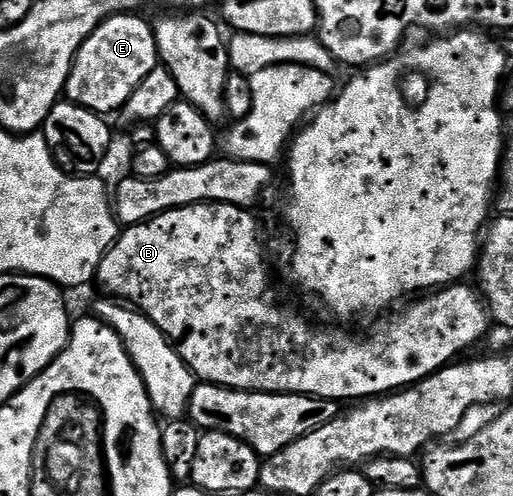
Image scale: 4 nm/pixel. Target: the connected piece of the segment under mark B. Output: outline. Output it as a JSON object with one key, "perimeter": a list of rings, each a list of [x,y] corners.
{"perimeter":[[[194,204],[193,206],[185,206],[184,208],[178,208],[177,210],[169,210],[168,212],[162,212],[157,214],[151,220],[146,220],[140,224],[132,224],[130,226],[124,227],[119,233],[119,239],[116,240],[115,245],[108,250],[106,254],[101,258],[99,263],[99,270],[97,273],[97,284],[100,284],[104,288],[106,295],[108,297],[114,298],[119,302],[126,302],[130,307],[134,308],[135,311],[141,313],[145,318],[149,318],[149,322],[153,322],[153,326],[157,326],[157,330],[161,330],[161,334],[165,334],[167,339],[175,345],[177,354],[185,362],[185,366],[189,366],[189,370],[193,373],[196,378],[198,378],[204,384],[218,384],[221,388],[236,388],[237,390],[245,390],[246,392],[295,392],[299,396],[316,396],[322,400],[338,400],[340,402],[346,402],[346,400],[355,400],[351,402],[362,402],[368,398],[378,398],[380,396],[386,396],[392,392],[398,392],[405,388],[410,388],[412,384],[420,384],[427,376],[432,376],[435,372],[440,372],[443,368],[446,368],[448,364],[458,361],[460,357],[464,354],[462,352],[467,352],[475,343],[486,341],[487,333],[491,331],[493,327],[493,321],[491,318],[490,311],[480,293],[476,291],[474,287],[470,288],[470,283],[460,282],[458,284],[449,284],[445,288],[441,288],[432,291],[430,294],[420,295],[418,298],[412,299],[410,303],[406,305],[407,309],[404,310],[400,316],[395,316],[391,321],[383,320],[375,329],[372,330],[368,336],[354,336],[351,332],[342,332],[339,328],[314,328],[309,321],[303,316],[298,316],[295,312],[290,312],[287,308],[278,308],[275,305],[275,292],[271,289],[271,272],[267,269],[267,260],[263,257],[263,244],[259,241],[259,224],[255,221],[254,211],[248,210],[246,208],[238,208],[232,204]]]}

